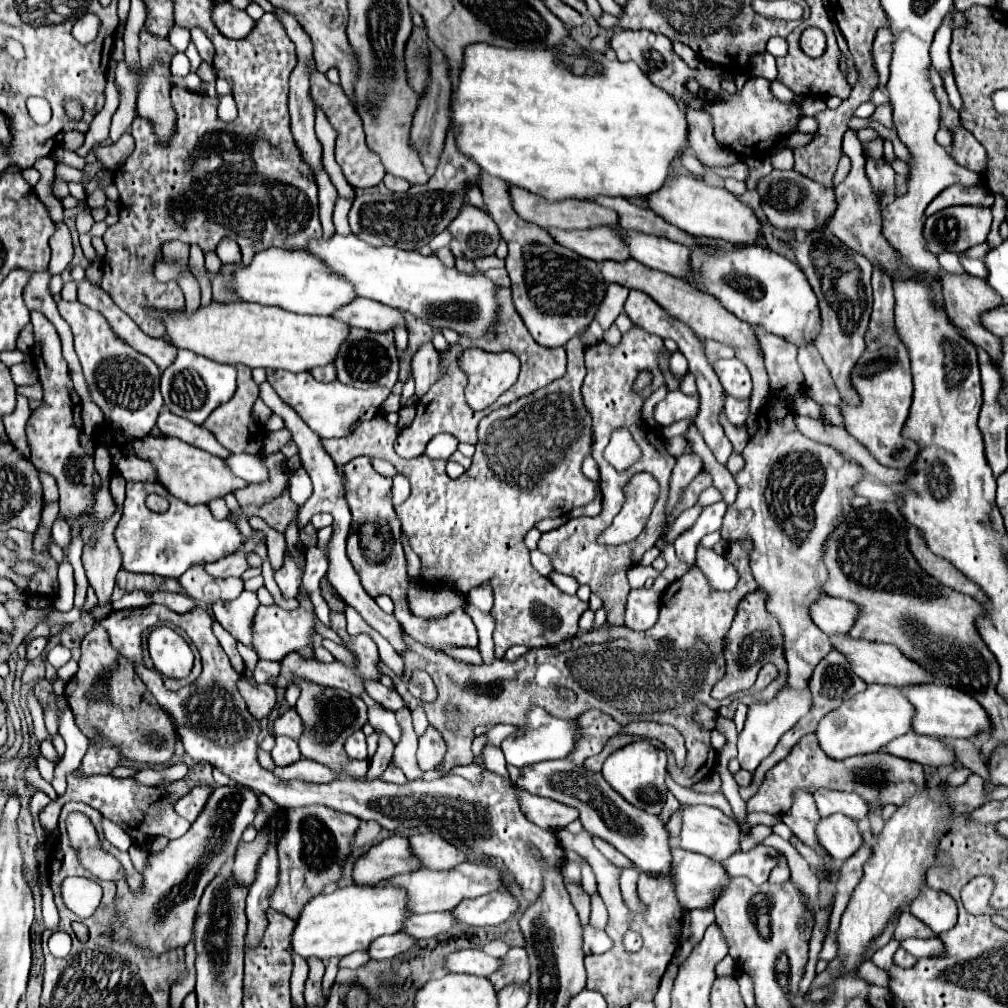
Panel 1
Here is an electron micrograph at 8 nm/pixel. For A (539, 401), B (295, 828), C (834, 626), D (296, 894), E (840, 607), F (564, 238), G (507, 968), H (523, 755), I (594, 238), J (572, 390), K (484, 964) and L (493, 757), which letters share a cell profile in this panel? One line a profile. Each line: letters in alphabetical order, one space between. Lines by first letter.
A J
B D
C E
F I
G
H
K
L

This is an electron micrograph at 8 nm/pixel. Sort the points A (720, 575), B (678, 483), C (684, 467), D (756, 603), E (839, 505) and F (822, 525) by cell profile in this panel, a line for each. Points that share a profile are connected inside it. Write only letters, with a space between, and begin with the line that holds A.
A
B C
D
E F

